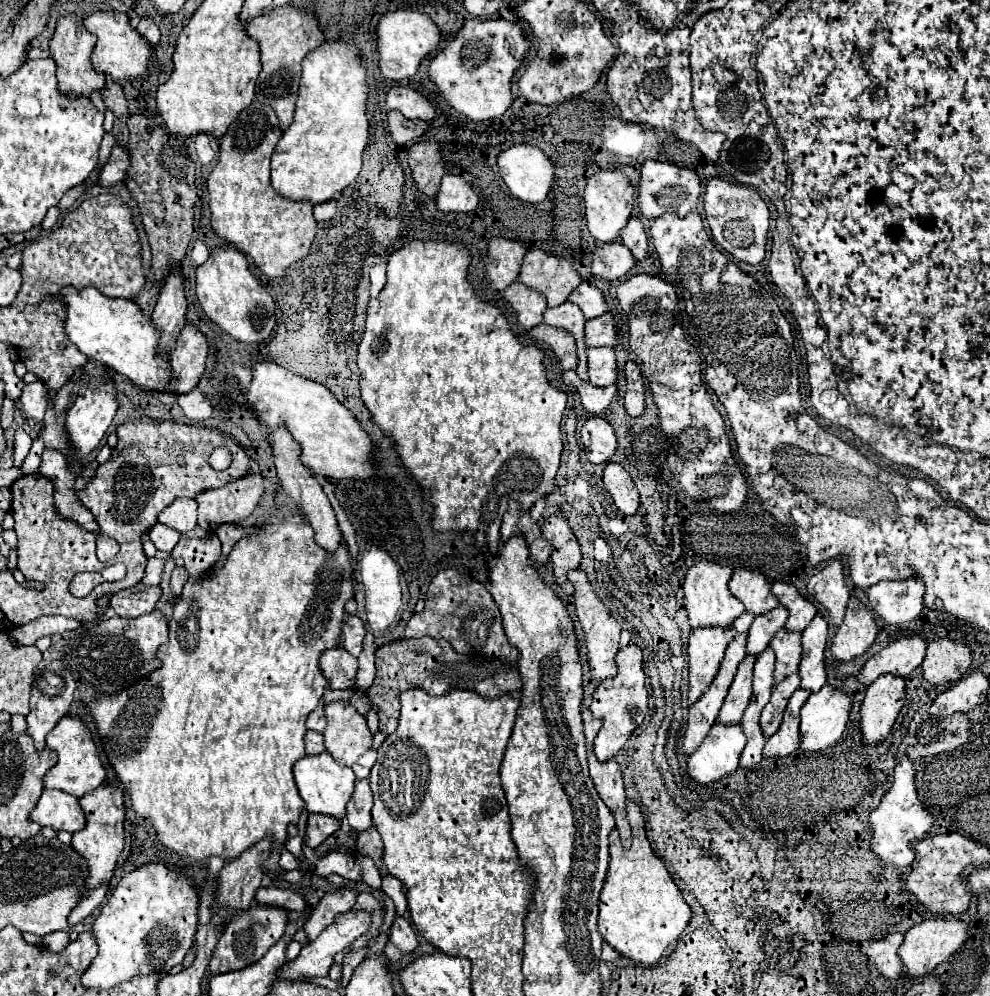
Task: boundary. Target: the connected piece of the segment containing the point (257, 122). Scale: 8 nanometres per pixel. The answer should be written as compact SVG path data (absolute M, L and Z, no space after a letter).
M253 101L223 135L219 161L207 181L211 227L221 239L251 255L261 273L271 279L281 277L287 267L309 253L317 229L311 201L285 199L271 187L269 159L281 135L275 111L261 101Z

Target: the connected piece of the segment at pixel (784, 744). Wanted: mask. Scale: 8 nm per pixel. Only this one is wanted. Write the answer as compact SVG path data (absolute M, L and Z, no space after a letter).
M797 689L791 695L787 709L785 709L785 715L783 715L783 721L781 721L781 727L775 735L771 735L767 739L767 745L763 749L763 757L783 757L783 755L789 755L795 749L799 749L799 743L801 743L799 711L809 695L811 693L807 689Z

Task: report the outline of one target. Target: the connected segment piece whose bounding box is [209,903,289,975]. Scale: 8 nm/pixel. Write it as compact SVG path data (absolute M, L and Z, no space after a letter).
M255 905L249 907L241 913L235 913L231 917L231 921L225 925L225 933L219 937L219 945L213 951L211 957L211 975L219 975L219 973L227 973L227 971L235 971L241 967L247 967L255 961L259 961L269 947L273 947L285 933L289 921L289 911L283 907L275 907L275 905Z

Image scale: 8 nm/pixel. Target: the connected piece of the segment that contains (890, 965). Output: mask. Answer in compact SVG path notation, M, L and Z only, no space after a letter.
M893 933L893 935L887 935L885 939L873 941L869 945L869 951L867 951L869 959L877 965L879 973L883 973L889 979L899 979L905 973L905 967L897 955L901 943L903 943L903 935Z

